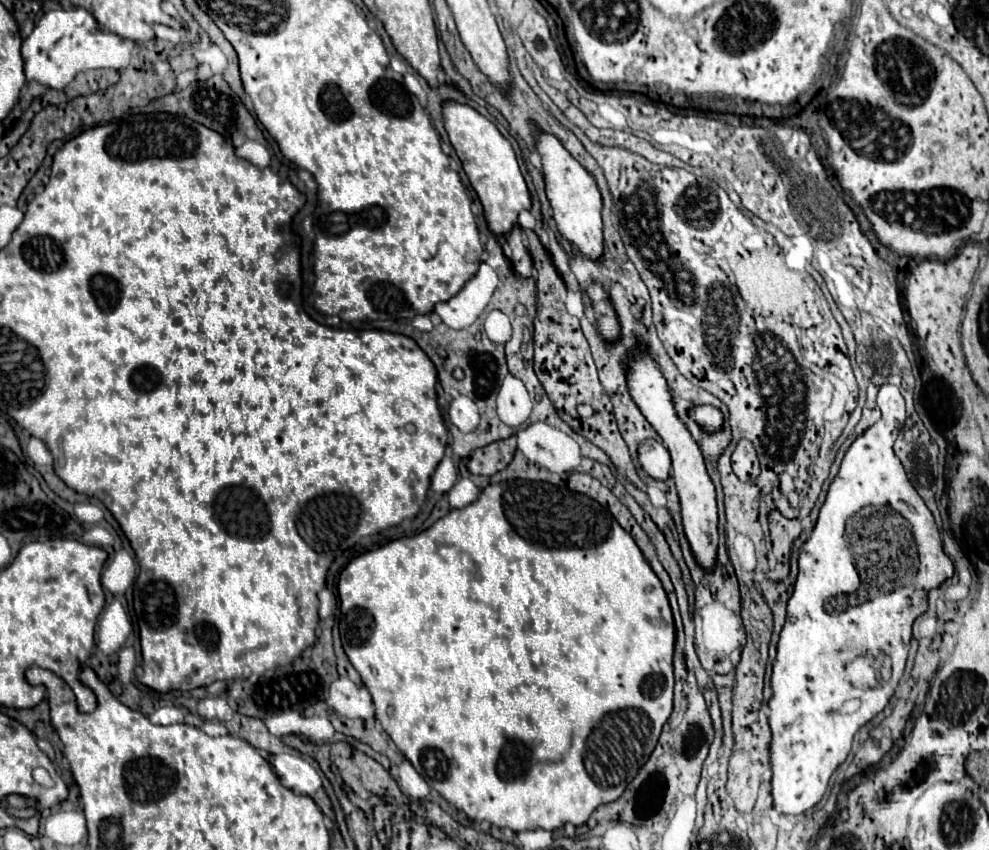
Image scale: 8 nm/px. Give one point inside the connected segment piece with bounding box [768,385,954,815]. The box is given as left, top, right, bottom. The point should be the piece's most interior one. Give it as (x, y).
(814, 713)

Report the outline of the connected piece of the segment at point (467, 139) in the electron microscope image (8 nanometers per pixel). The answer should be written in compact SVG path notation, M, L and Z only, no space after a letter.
M444 101L442 103L442 119L444 127L448 131L450 143L456 149L456 155L462 161L462 167L470 179L470 185L478 193L484 217L488 221L488 227L496 235L508 235L518 221L518 213L522 209L530 209L530 193L526 187L526 181L520 173L516 153L508 139L496 129L492 121L488 121L484 115L480 115L476 109L464 103L456 101Z

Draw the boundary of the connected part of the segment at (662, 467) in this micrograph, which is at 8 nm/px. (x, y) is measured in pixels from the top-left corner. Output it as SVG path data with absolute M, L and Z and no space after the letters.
M646 439L644 443L640 443L638 461L640 461L644 473L650 475L652 479L666 481L670 477L670 467L672 467L670 453L656 439Z

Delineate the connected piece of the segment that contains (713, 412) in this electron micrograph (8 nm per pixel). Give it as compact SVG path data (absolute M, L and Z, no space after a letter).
M692 405L688 409L688 415L706 433L716 433L716 431L722 431L724 427L724 415L714 405Z

